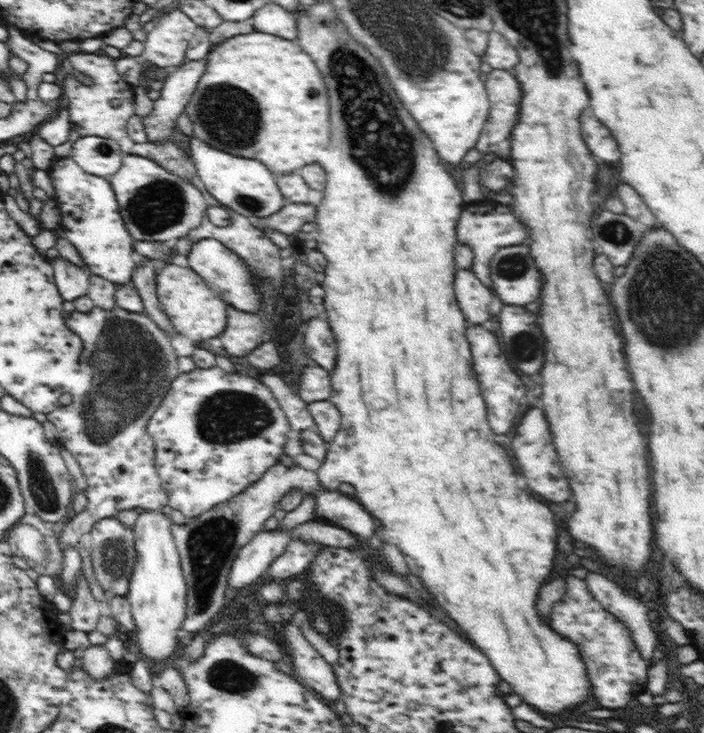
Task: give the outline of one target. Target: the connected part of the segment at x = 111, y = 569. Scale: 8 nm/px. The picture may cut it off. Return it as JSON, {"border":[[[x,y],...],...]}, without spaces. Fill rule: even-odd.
{"border":[[[117,517],[102,518],[92,527],[86,538],[91,553],[94,576],[103,591],[114,592],[117,596],[127,596],[131,572],[136,562],[135,534]]]}

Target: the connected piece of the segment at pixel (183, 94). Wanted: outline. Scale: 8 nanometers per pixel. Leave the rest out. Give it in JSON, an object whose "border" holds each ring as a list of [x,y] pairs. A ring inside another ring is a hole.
{"border":[[[205,58],[185,61],[177,68],[170,69],[159,90],[160,98],[154,100],[154,110],[144,117],[144,131],[150,143],[181,139],[174,132],[176,120],[190,102],[205,70]]]}

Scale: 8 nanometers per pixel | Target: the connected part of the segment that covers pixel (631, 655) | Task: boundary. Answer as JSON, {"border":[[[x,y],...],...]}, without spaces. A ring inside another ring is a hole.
{"border":[[[574,576],[568,578],[568,598],[564,604],[556,604],[552,612],[552,628],[570,638],[578,644],[580,654],[584,656],[590,682],[594,690],[598,690],[600,706],[604,708],[624,708],[634,698],[639,697],[640,692],[647,690],[647,672],[649,666],[636,650],[631,632],[627,626],[620,622],[616,616],[606,612],[598,600],[592,598],[588,592],[588,586],[584,580],[578,580]]]}

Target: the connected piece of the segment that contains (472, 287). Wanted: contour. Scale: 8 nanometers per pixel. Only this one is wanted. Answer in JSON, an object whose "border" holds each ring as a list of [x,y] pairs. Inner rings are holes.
{"border":[[[457,269],[453,287],[458,307],[470,326],[485,326],[494,320],[490,315],[492,290],[471,270]]]}

